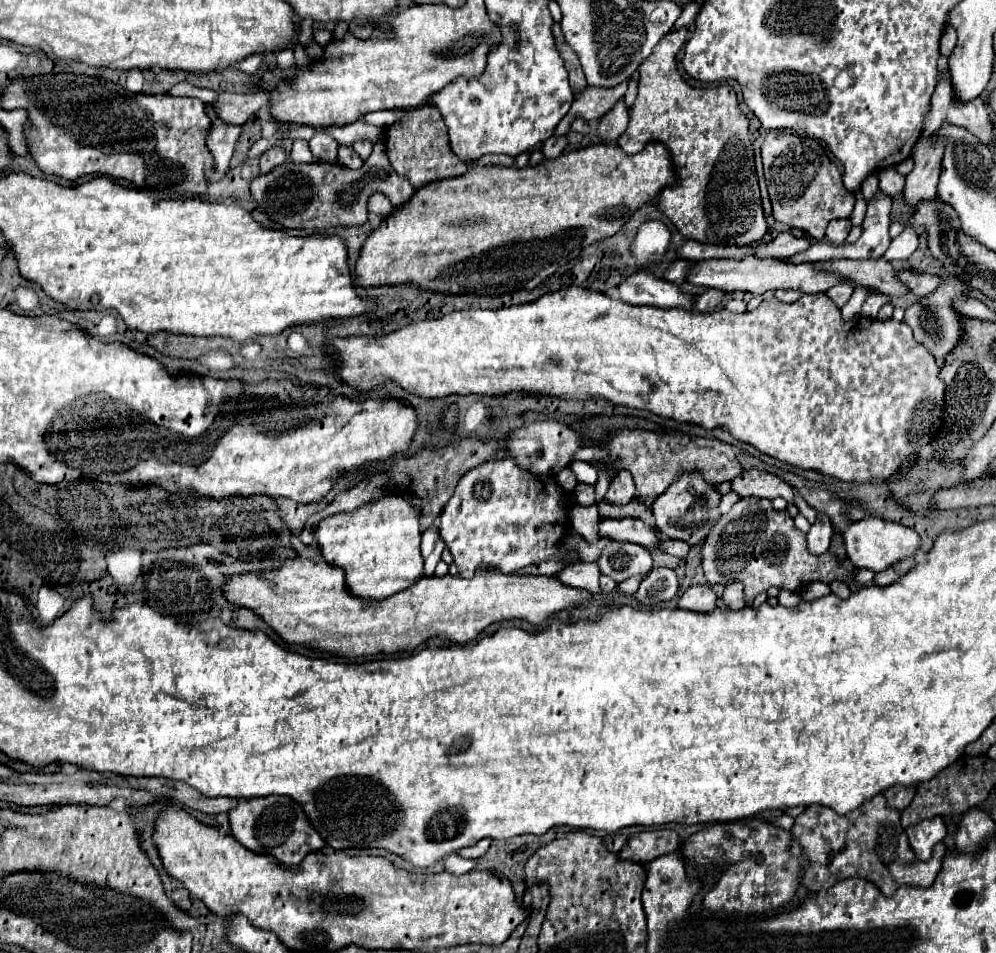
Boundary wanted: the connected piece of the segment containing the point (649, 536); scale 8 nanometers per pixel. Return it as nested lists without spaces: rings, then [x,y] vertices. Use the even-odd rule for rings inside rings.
[[[623,518],[623,520],[601,520],[599,526],[601,536],[609,536],[617,542],[633,542],[645,548],[659,548],[661,538],[657,530],[645,524],[639,518]]]

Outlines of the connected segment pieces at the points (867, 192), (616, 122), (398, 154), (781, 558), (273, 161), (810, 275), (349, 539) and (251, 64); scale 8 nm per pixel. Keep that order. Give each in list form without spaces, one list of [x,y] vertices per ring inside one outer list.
[[[877,172],[875,174],[871,174],[865,182],[863,182],[863,188],[861,188],[861,192],[863,192],[863,198],[865,198],[865,202],[869,202],[871,198],[873,198],[873,194],[877,192],[877,182],[879,182],[879,178],[877,178]]]
[[[619,98],[613,104],[613,108],[599,118],[597,134],[605,142],[617,142],[617,138],[625,132],[627,124],[629,124],[629,108],[625,104],[625,98]]]
[[[425,104],[415,110],[405,110],[401,118],[385,128],[385,148],[393,170],[407,178],[413,188],[425,186],[429,182],[439,182],[445,178],[461,176],[467,172],[465,164],[449,146],[449,132],[441,112],[433,104]]]
[[[741,498],[721,522],[713,526],[713,534],[703,544],[701,566],[709,584],[741,582],[745,586],[745,604],[751,606],[755,596],[767,592],[771,586],[779,590],[799,592],[811,582],[831,584],[833,580],[855,584],[855,566],[849,558],[839,562],[831,552],[813,556],[807,548],[807,536],[793,526],[793,518],[787,510],[767,508],[765,500]]]
[[[273,146],[271,150],[267,150],[267,152],[261,156],[261,164],[259,164],[259,168],[261,168],[263,174],[267,174],[267,172],[271,172],[275,166],[283,164],[285,160],[287,160],[285,150],[283,150],[281,146]]]
[[[749,256],[745,260],[703,260],[691,270],[689,282],[695,284],[695,286],[717,288],[717,290],[723,290],[723,292],[743,290],[743,292],[751,292],[751,294],[763,294],[763,292],[775,290],[775,288],[795,288],[795,290],[803,290],[803,292],[809,292],[809,294],[817,294],[817,292],[829,290],[837,282],[843,282],[843,278],[839,274],[819,272],[811,264],[789,266],[779,258],[759,260],[759,258]]]
[[[385,496],[353,512],[339,512],[317,524],[317,544],[325,562],[345,570],[353,594],[363,598],[387,598],[419,582],[423,576],[421,556],[421,510],[415,510],[403,496]]]
[[[253,54],[253,56],[249,56],[247,60],[243,60],[243,62],[239,64],[239,68],[241,68],[243,72],[251,74],[251,76],[259,74],[259,72],[263,70],[263,58],[261,58],[261,54]]]

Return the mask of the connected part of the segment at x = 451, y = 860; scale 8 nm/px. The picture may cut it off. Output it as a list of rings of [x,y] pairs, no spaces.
[[[453,854],[453,856],[449,856],[449,858],[445,860],[445,870],[447,870],[447,872],[453,872],[453,874],[471,872],[475,866],[477,866],[475,860],[467,860],[467,858],[459,856],[459,854]]]

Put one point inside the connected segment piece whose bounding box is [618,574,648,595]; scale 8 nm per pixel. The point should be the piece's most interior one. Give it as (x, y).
(630, 586)

